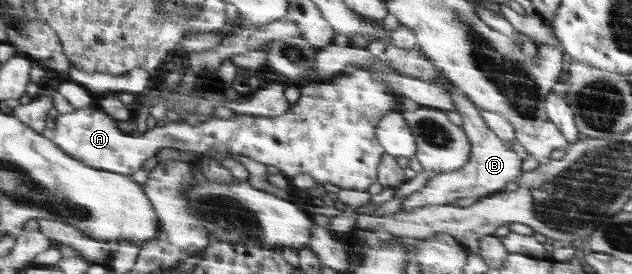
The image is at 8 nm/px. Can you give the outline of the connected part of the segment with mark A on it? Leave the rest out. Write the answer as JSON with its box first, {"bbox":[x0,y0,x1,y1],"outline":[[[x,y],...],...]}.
{"bbox":[48,68,401,191],"outline":[[[350,68],[343,72],[343,77],[321,81],[321,85],[307,83],[301,87],[301,95],[295,104],[291,104],[282,114],[271,117],[250,115],[222,114],[200,125],[193,126],[186,121],[161,122],[152,129],[140,135],[125,133],[117,127],[117,123],[105,115],[104,111],[95,109],[78,109],[73,113],[60,113],[55,119],[55,129],[48,132],[51,139],[60,145],[67,153],[95,169],[104,169],[113,173],[129,176],[142,168],[143,162],[153,157],[163,148],[197,151],[205,153],[215,160],[233,158],[234,155],[244,155],[266,166],[277,167],[280,173],[292,179],[299,173],[311,175],[318,185],[332,183],[343,189],[367,191],[369,185],[378,181],[378,165],[386,154],[377,138],[378,123],[387,113],[399,110],[401,97],[383,85],[380,73],[374,74],[367,69]]]}

